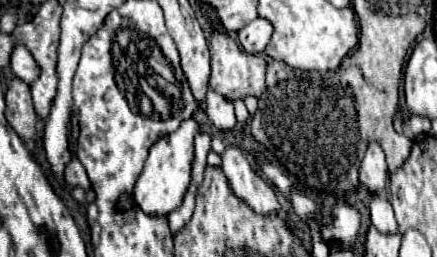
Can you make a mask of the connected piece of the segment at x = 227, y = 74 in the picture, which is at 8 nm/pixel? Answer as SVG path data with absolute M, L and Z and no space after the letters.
M212 30L210 38L210 52L212 52L212 78L210 88L218 94L222 94L228 100L242 100L246 96L260 96L266 88L264 74L266 74L266 58L264 54L248 54L240 48L240 44L228 36Z

